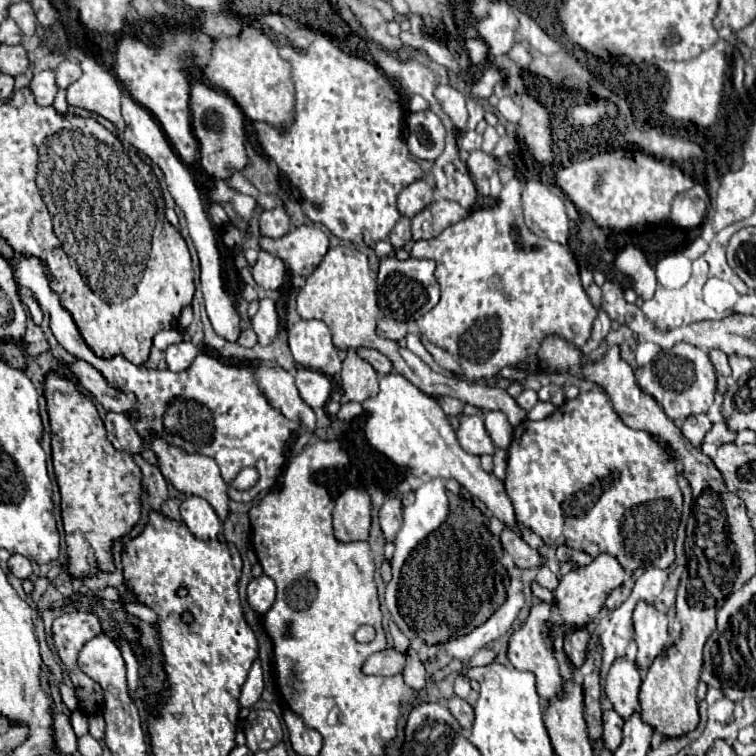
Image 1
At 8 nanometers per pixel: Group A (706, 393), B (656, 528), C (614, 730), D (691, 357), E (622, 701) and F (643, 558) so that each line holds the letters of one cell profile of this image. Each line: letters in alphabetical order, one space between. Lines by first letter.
A D
B F
C
E

